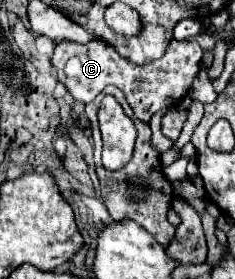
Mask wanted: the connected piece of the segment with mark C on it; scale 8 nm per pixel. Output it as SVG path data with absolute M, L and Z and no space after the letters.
M171 40L163 58L139 66L139 64L133 64L131 60L119 56L117 50L105 42L103 44L89 42L85 46L77 44L77 42L59 42L55 46L53 66L57 68L59 82L67 86L67 90L71 92L71 96L77 102L89 104L95 100L95 96L105 86L113 84L125 94L133 114L139 120L149 122L157 110L175 108L175 104L179 104L181 98L189 92L191 82L201 68L201 48L193 40L183 40L183 42Z

